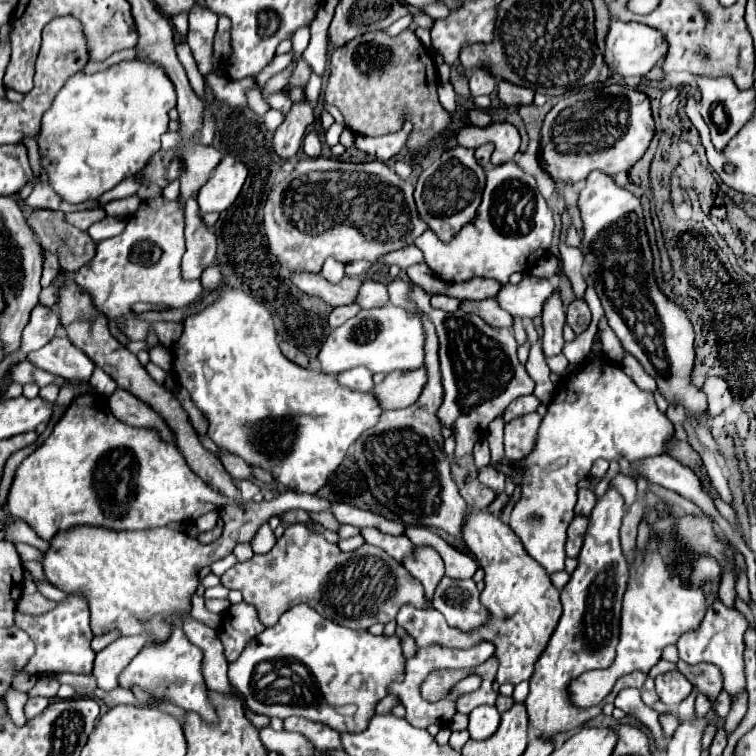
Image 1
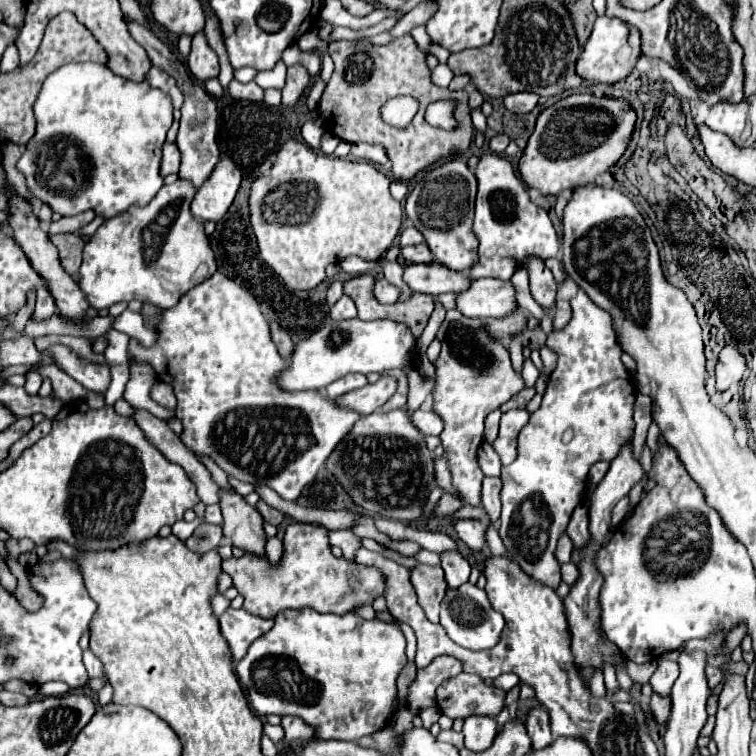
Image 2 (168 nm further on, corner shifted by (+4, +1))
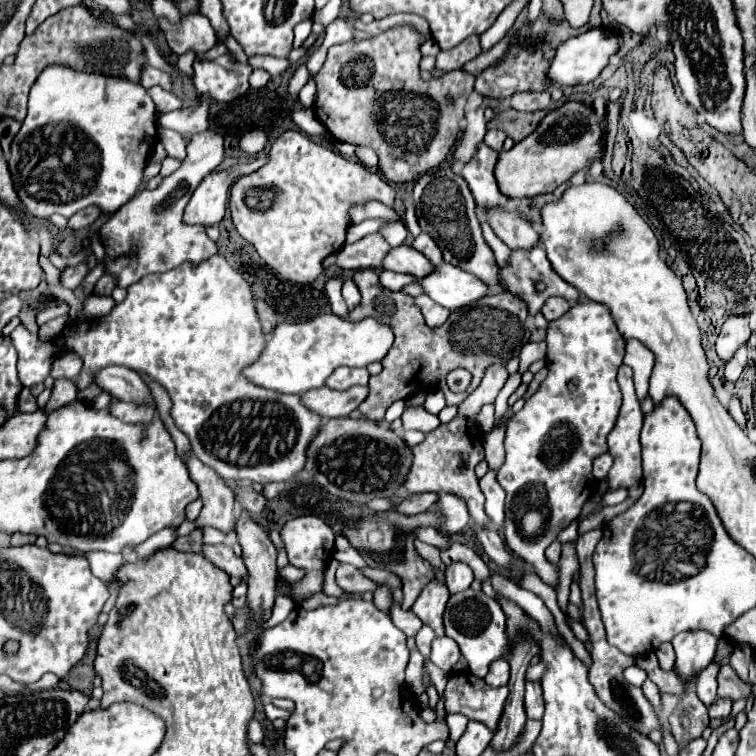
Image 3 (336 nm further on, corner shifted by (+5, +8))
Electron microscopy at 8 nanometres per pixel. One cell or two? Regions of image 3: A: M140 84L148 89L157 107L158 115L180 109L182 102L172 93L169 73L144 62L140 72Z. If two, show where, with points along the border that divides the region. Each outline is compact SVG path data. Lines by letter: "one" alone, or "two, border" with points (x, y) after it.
A: two, border (148, 89), (155, 84), (159, 84), (171, 91)

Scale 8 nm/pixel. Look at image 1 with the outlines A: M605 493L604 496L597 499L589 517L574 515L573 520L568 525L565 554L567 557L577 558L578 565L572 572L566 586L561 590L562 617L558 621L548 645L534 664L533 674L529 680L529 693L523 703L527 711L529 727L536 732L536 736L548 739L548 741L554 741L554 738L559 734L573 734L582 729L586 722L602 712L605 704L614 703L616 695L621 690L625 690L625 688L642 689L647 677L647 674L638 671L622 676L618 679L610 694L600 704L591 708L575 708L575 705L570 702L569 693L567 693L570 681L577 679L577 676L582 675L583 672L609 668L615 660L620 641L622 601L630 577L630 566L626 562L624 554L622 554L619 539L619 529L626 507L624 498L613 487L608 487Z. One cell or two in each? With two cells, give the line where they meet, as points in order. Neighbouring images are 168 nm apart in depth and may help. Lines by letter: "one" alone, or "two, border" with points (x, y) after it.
A: two, border (589, 517), (583, 537), (577, 557)

